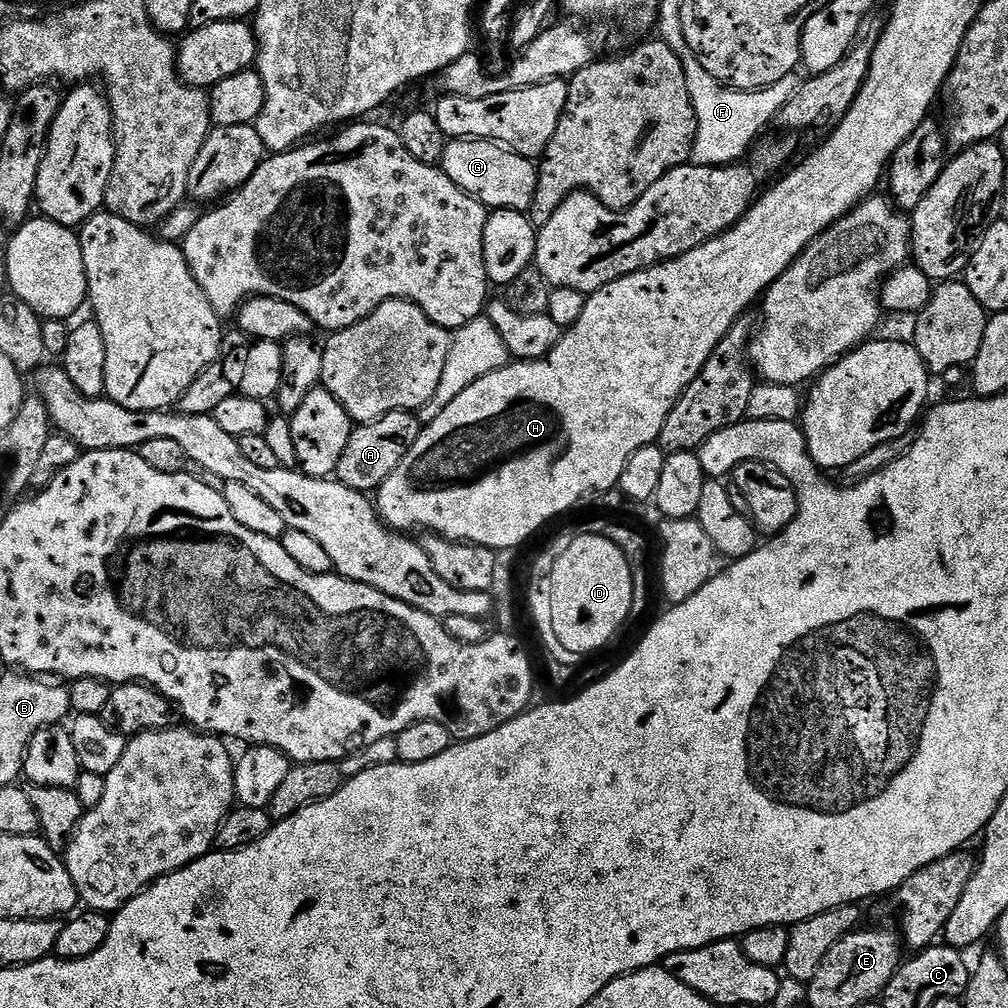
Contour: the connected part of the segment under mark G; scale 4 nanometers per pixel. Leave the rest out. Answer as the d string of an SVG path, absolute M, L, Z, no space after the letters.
M448 140L444 146L442 167L459 188L489 210L509 208L527 213L532 207L537 165L529 157L520 156L502 144L491 140Z

